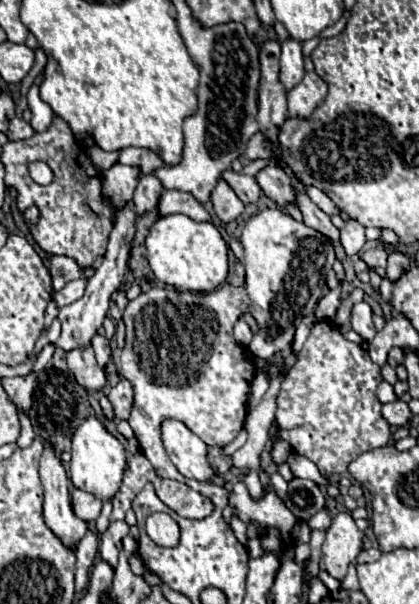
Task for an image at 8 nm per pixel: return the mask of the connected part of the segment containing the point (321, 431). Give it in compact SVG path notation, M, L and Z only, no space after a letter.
M316 322L276 398L278 436L284 438L296 454L312 460L322 476L346 474L348 464L356 456L386 446L392 436L390 424L380 414L382 404L376 398L376 388L380 382L380 366L374 366L374 362L370 362L370 356L358 344L348 342L332 322Z

